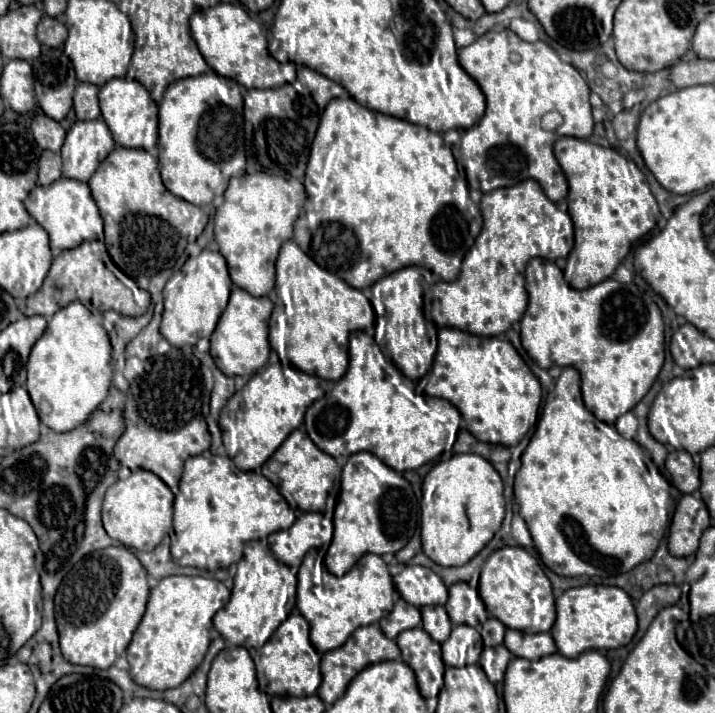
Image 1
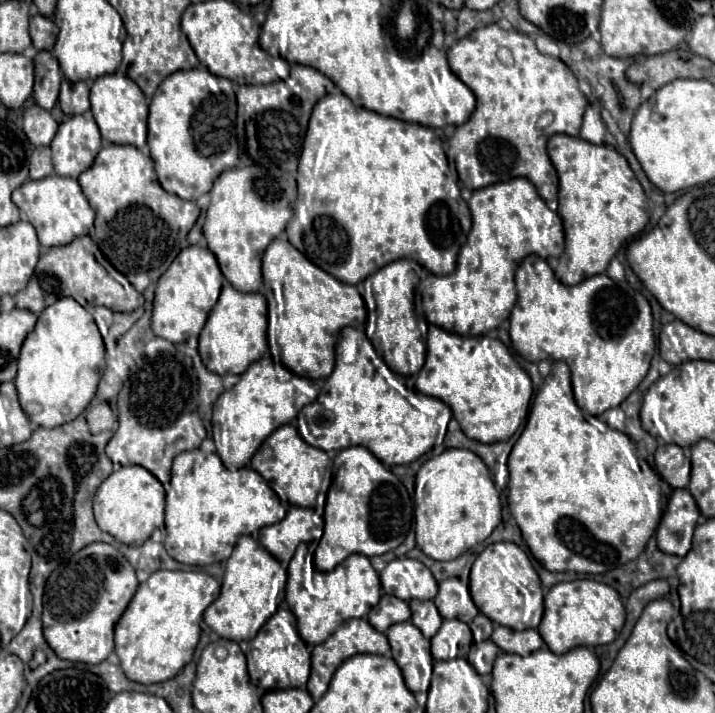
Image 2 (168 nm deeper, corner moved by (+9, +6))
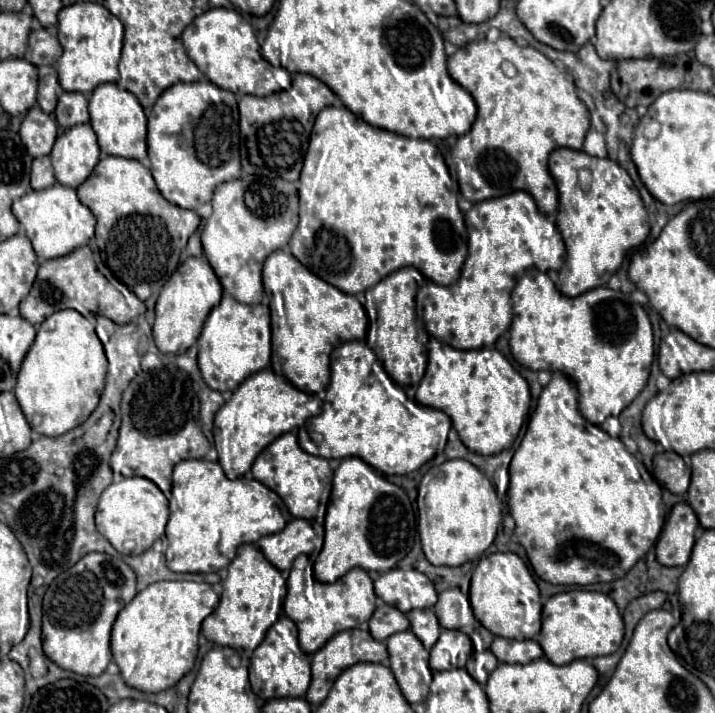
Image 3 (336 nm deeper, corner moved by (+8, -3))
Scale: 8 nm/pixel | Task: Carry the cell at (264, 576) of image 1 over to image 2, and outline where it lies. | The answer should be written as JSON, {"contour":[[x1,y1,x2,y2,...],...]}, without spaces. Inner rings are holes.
{"contour":[[253,536,237,538,237,546,225,566,221,594,203,612,205,624,221,638,233,642,241,642,241,640,251,642,257,630,267,622,267,618,275,614,281,602,285,580,287,580,287,572]]}

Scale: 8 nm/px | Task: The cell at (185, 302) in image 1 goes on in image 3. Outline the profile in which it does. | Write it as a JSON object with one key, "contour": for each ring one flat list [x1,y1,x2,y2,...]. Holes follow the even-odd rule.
{"contour":[[188,257,178,271,164,283,156,301,156,321,152,325,154,343,162,353,184,353,192,347,202,331,202,325,214,305,222,299,222,285,204,257]]}

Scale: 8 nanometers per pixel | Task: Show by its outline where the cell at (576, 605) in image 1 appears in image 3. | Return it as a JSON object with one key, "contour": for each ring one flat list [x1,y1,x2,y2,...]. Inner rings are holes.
{"contour":[[570,591,552,595,542,609,542,631,538,643,548,661,566,665,574,659,592,659,614,653,624,637,624,621,616,603,598,591]]}

